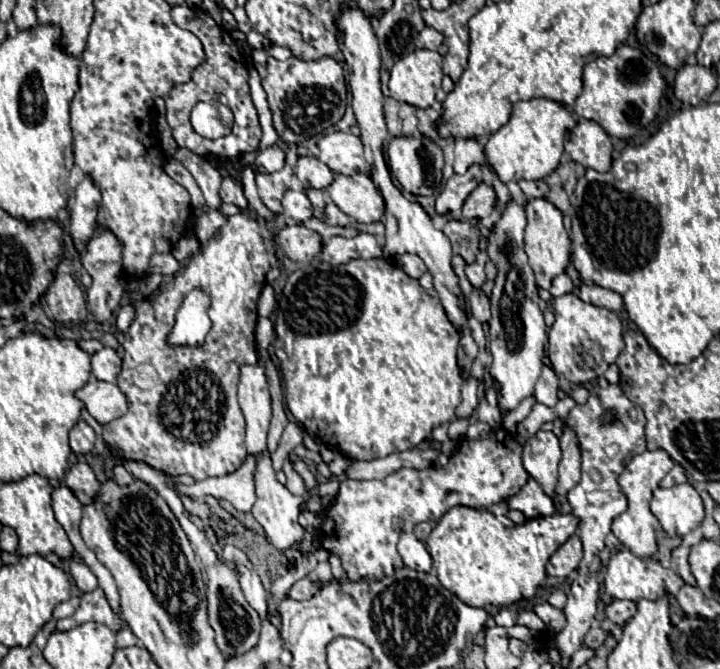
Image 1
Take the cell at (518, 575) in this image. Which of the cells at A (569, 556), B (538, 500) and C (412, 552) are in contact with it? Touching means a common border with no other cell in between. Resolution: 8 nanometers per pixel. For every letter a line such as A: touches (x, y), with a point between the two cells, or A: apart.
A: touches (555, 551)
B: touches (542, 515)
C: touches (429, 555)

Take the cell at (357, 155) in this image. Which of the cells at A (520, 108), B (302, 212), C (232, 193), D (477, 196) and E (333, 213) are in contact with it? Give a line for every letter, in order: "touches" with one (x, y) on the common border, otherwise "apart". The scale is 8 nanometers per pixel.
A: apart
B: apart
C: apart
D: apart
E: apart

